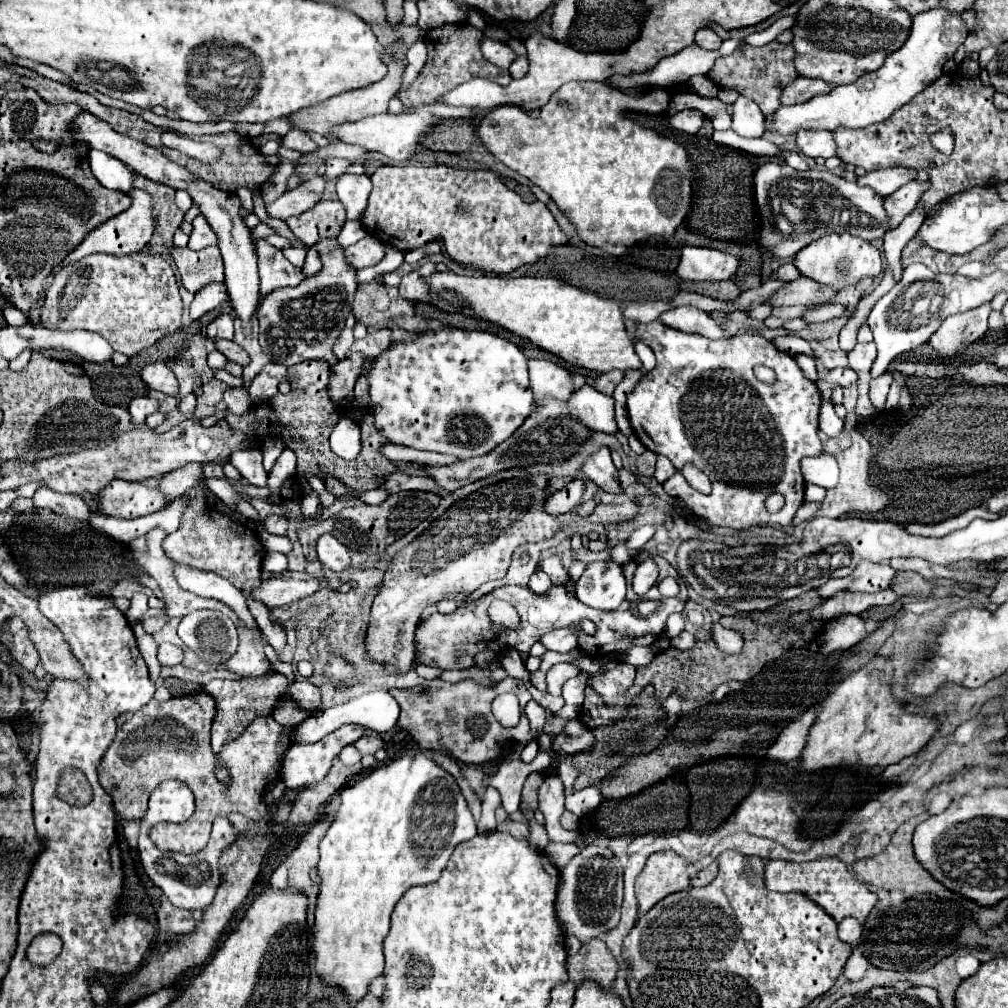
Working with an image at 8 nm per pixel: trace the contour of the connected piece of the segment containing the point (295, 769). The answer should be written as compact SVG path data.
M346 724L342 725L340 729L332 731L330 735L326 735L324 739L316 741L316 743L308 743L308 745L292 745L288 749L288 753L284 755L284 761L282 761L282 779L286 783L286 787L290 789L302 789L306 785L314 785L318 781L322 781L330 767L332 767L332 761L334 757L342 751L342 747L358 741L362 735L371 735L374 732L366 727L360 727L356 724Z

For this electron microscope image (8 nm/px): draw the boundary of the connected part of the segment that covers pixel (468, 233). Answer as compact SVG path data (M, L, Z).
M384 165L376 169L372 179L372 193L364 213L364 227L370 235L398 247L400 251L410 251L422 247L428 241L440 239L446 247L450 259L460 265L470 265L488 273L508 275L522 265L536 263L546 257L550 247L566 245L568 239L558 227L556 219L544 203L524 203L514 191L506 189L500 177L494 171L470 171L470 169L452 169L446 165L432 167L390 167Z

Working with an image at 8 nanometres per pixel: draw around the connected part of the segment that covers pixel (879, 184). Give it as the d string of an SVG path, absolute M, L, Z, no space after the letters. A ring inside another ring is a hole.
M890 167L890 169L878 169L872 173L866 173L864 177L858 177L858 185L868 185L872 187L878 195L892 195L898 191L902 185L908 181L916 179L914 169L902 169L902 167Z

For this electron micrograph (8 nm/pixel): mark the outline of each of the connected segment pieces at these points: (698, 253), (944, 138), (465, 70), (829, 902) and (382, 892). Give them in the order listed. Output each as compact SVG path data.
M684 247L676 275L686 281L724 281L734 277L738 259L706 247Z
M948 127L936 131L936 133L930 137L930 141L932 141L932 145L934 145L940 153L944 153L944 155L950 155L950 153L954 151L954 133L952 133Z
M446 23L438 29L430 29L424 35L424 43L428 49L428 59L420 71L420 75L406 87L406 91L398 93L400 101L404 105L424 105L424 103L434 103L448 91L456 89L458 85L470 81L472 77L486 77L492 79L498 85L508 85L510 75L500 71L498 67L490 65L480 51L480 33L472 33L472 25L468 23Z
M822 857L808 863L786 863L786 861L768 861L764 871L764 885L770 891L778 893L802 893L810 901L814 901L818 907L822 907L836 923L840 923L844 917L854 917L860 923L868 917L868 913L876 905L876 895L868 891L868 887L860 881L856 881L848 867L838 861L836 857Z
M418 751L414 753L412 757L410 755L404 755L396 761L392 761L390 765L384 763L384 765L378 765L376 769L372 769L364 779L356 781L352 787L346 787L342 789L340 793L342 797L342 803L340 803L340 809L336 813L336 819L332 821L328 833L324 835L324 839L320 841L320 863L318 863L318 875L320 875L320 895L318 895L318 903L316 903L316 923L314 923L314 941L312 941L312 947L314 947L314 955L316 955L316 973L320 977L320 981L328 987L338 987L346 999L348 999L348 1005L352 1003L358 1003L366 991L368 991L368 985L378 977L382 975L384 971L384 953L382 953L382 941L384 937L388 935L388 929L390 929L390 915L392 915L392 909L396 907L396 903L400 901L400 897L410 889L410 887L416 887L416 885L428 885L428 883L434 883L440 873L446 869L446 863L454 851L454 847L462 841L468 841L476 835L476 823L472 819L472 813L456 785L456 779L446 773L442 767L438 767L426 753Z

